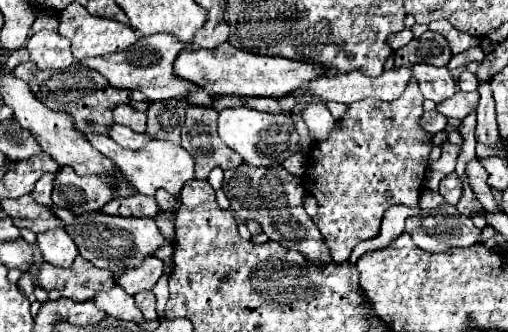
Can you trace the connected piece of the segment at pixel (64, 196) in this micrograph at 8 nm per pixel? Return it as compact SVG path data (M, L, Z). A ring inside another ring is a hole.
M60 166L56 172L52 200L56 206L62 206L74 214L100 210L114 196L116 192L108 188L108 180L100 180L98 176L76 176L76 172L68 166Z

